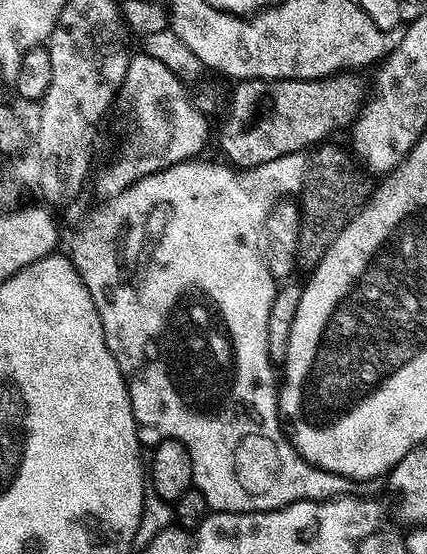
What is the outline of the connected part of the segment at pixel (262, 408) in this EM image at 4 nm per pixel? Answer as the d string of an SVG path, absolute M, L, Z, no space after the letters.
M186 160L166 170L160 170L140 179L130 189L122 191L114 198L103 200L102 206L92 210L87 215L86 222L75 231L74 242L68 250L68 256L74 262L84 287L88 287L88 295L92 295L92 303L96 303L108 351L112 351L130 391L135 421L143 430L151 429L158 433L159 438L171 437L188 447L188 455L192 455L193 488L201 491L207 506L215 513L266 513L269 509L283 509L297 501L331 501L337 497L377 498L377 484L349 481L347 477L318 469L307 463L290 445L282 418L278 416L280 381L277 376L274 378L276 367L268 355L268 311L272 311L276 280L269 273L257 249L258 233L265 219L262 213L258 213L258 209L254 209L254 201L250 201L250 197L246 197L246 193L242 193L242 189L234 185L233 168L202 160Z

